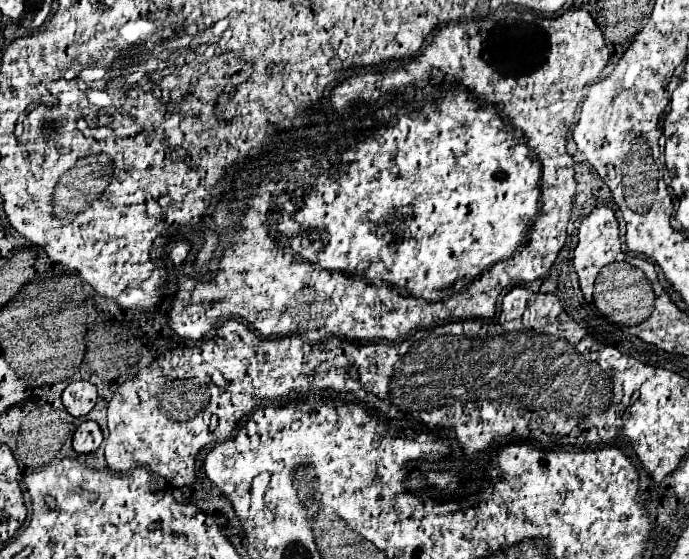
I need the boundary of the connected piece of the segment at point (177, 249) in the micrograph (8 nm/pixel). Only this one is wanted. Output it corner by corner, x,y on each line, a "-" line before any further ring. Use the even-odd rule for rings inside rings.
178,240
178,242
172,242
172,244
168,246
170,258
172,258
172,262
174,262
176,266
180,266
180,264
184,262
184,258
188,256
188,250
190,250
190,246
188,246
186,242
182,242
182,240

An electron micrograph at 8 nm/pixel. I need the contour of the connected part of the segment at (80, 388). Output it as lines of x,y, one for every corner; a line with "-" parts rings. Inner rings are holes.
72,382
62,392
62,402
68,414
72,414
74,418
82,418
96,404
96,386
90,382

